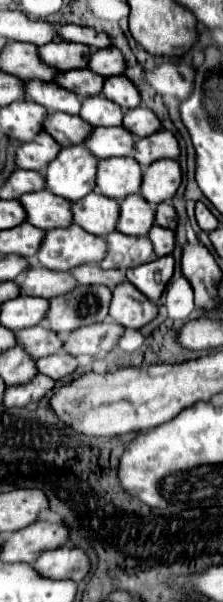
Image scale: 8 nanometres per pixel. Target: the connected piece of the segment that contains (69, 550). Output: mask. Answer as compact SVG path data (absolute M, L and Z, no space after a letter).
M59 546L55 550L43 552L33 568L47 578L69 578L81 582L89 572L89 556L81 548L73 546Z

